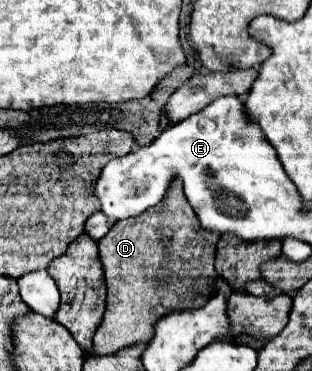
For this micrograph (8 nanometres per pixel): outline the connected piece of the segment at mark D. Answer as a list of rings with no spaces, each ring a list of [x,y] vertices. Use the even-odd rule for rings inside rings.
[[[175,183],[169,189],[167,197],[157,207],[151,207],[137,217],[117,221],[109,229],[109,233],[99,241],[99,257],[101,257],[101,263],[105,269],[105,281],[107,281],[107,309],[93,337],[91,353],[109,355],[135,343],[147,343],[153,335],[153,323],[159,317],[167,315],[169,311],[203,307],[213,297],[211,283],[213,279],[217,279],[217,273],[213,267],[217,241],[219,241],[217,233],[209,233],[201,229],[199,219],[189,207],[179,183]]]

